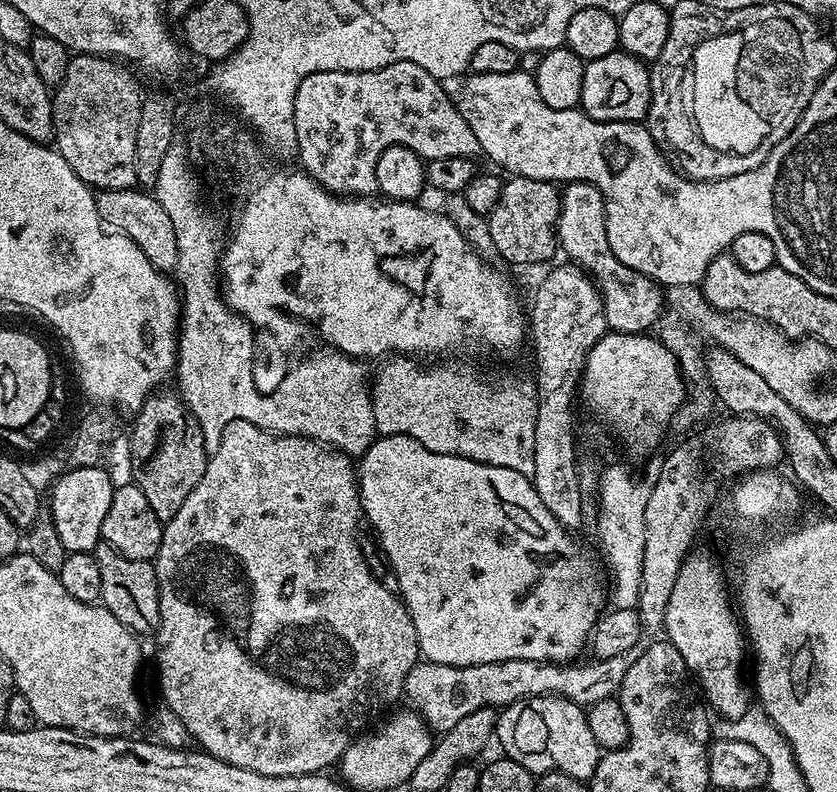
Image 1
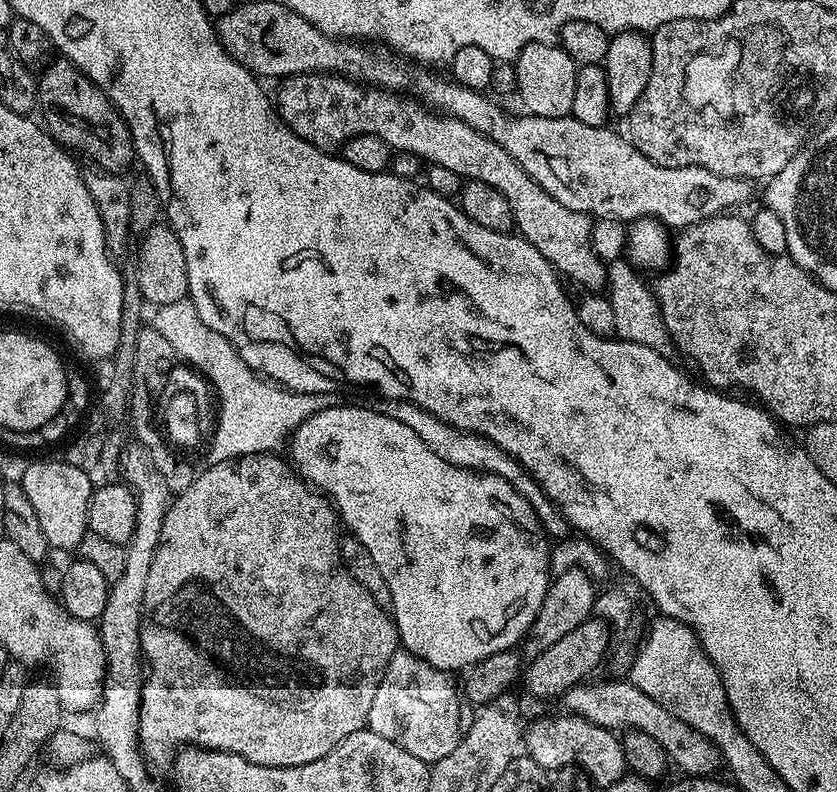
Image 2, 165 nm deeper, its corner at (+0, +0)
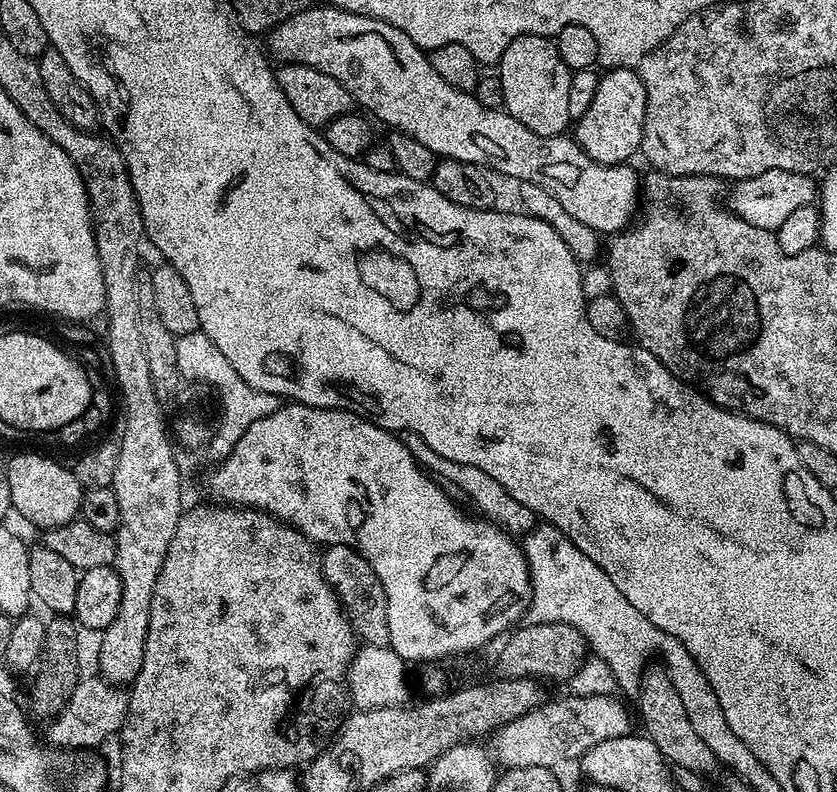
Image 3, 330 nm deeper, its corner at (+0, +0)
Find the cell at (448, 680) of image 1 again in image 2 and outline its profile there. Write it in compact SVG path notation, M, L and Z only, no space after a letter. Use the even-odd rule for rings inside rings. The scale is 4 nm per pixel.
M398 650L384 671L378 694L370 706L366 727L374 734L382 734L394 746L402 746L414 758L422 758L429 766L436 764L460 743L462 733L458 726L459 702L462 697L451 675L430 666L413 652Z

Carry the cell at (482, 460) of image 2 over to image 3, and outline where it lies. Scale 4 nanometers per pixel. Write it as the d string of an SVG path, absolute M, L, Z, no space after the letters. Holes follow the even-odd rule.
M413 432L403 433L402 439L410 450L410 454L420 463L421 468L431 473L433 477L439 478L445 485L453 484L470 503L476 504L477 510L480 511L477 513L481 517L497 524L509 536L523 538L530 534L530 530L536 528L538 517L530 510L526 510L526 506L522 506L522 502L518 502L512 495L506 494L506 486L494 482L494 478L490 478L490 474L486 474L486 470L478 470L478 466L462 466L462 462L450 462L450 458L442 458L438 454L434 454L434 450L430 450L430 446L426 446L426 442L422 442L422 438L418 438L418 434Z

